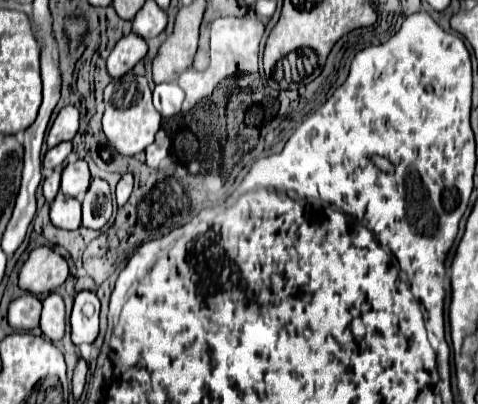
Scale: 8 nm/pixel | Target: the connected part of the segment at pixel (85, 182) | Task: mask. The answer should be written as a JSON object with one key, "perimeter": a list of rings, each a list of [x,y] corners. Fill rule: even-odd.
{"perimeter":[[[78,159],[74,163],[68,163],[62,171],[62,181],[60,181],[60,191],[70,195],[70,197],[76,197],[76,199],[82,199],[86,189],[90,185],[90,171],[88,171],[88,165],[86,161]]]}

